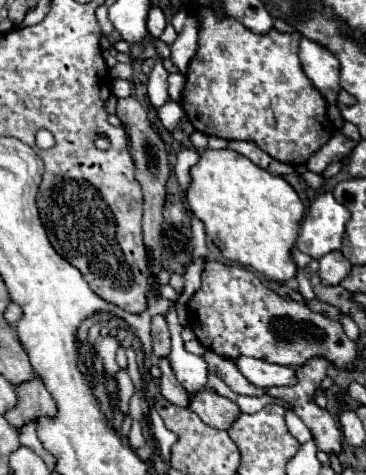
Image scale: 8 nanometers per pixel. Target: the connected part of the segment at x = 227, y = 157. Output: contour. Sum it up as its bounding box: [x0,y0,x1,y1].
[185,148,303,282]

